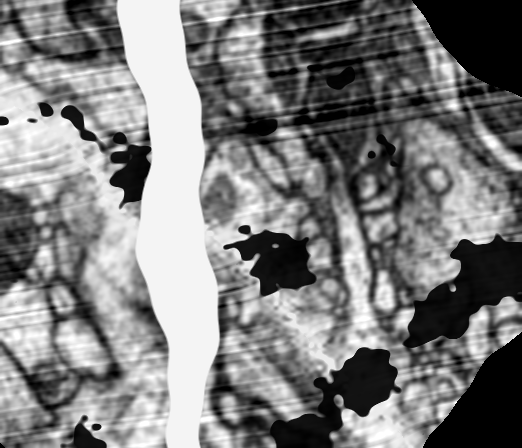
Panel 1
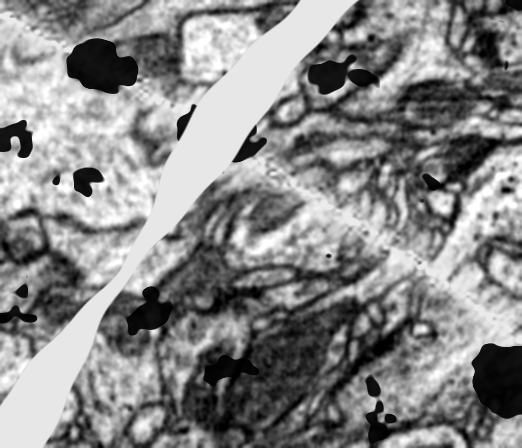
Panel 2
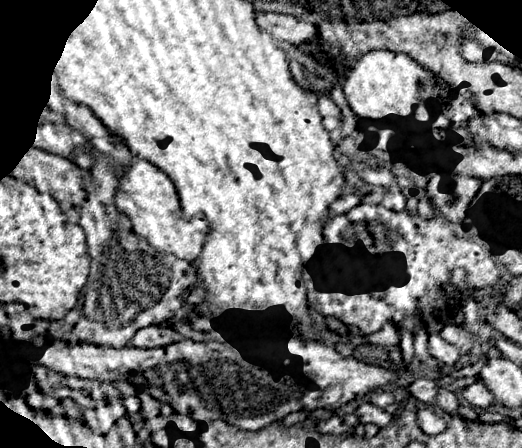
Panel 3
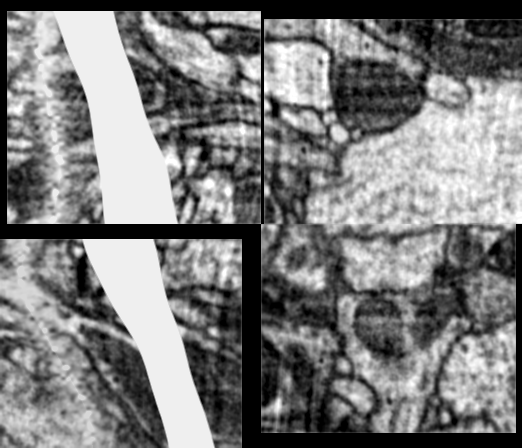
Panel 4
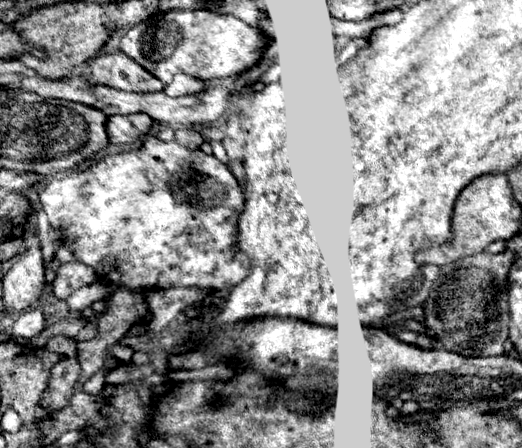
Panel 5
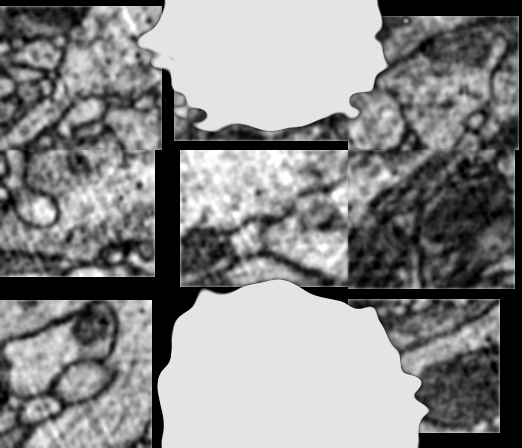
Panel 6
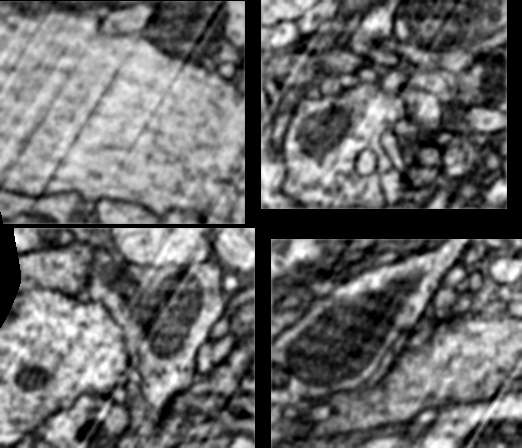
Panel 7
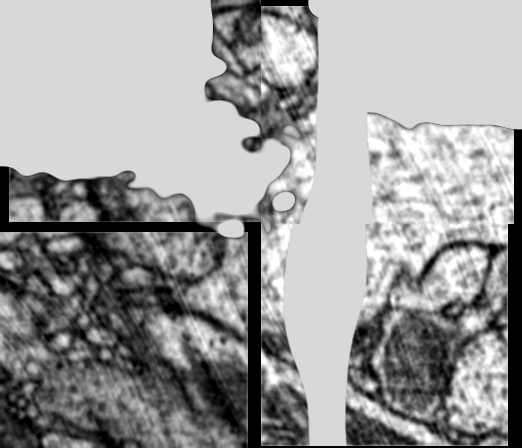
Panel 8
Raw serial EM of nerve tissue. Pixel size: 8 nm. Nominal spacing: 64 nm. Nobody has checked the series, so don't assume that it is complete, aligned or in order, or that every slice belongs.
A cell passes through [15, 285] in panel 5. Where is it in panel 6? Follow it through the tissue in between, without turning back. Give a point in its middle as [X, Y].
[139, 131]

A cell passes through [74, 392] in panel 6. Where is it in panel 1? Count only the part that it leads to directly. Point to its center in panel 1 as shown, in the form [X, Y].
[77, 342]

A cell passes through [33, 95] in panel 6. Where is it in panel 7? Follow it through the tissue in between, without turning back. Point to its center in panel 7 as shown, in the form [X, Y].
[452, 155]

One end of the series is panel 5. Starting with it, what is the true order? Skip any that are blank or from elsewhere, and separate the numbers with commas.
5, 8, 3, 7, 4, 2, 1, 6

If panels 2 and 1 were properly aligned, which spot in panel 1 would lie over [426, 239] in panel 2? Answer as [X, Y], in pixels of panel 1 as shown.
[334, 296]

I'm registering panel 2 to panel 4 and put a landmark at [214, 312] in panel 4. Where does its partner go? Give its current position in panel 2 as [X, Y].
[270, 291]

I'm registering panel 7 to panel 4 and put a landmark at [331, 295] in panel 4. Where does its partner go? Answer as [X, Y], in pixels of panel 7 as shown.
[226, 265]

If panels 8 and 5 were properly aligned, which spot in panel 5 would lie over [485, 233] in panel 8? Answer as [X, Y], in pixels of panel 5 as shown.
[492, 160]

